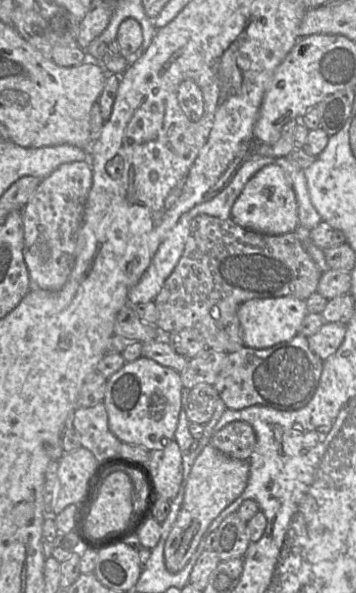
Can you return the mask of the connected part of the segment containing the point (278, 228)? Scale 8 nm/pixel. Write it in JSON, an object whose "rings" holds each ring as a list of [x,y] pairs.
{"rings":[[[277,164],[260,169],[245,185],[231,209],[231,219],[239,226],[267,235],[292,233],[299,227],[296,195],[284,170]]]}

